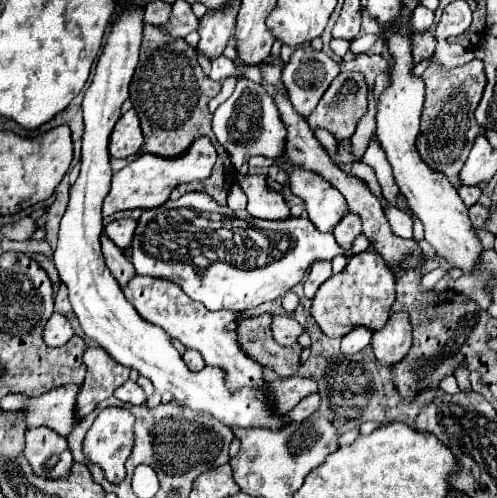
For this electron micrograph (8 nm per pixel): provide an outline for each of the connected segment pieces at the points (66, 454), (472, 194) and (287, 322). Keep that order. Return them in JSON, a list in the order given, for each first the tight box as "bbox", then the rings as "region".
[{"bbox":[25,427,73,479],"region":[[[37,427],[25,433],[25,459],[33,467],[33,473],[45,479],[67,479],[73,467],[73,455],[67,439],[59,433]]]},{"bbox":[459,187,481,207],"region":[[[461,187],[459,189],[459,195],[461,195],[461,199],[465,201],[465,205],[467,207],[471,207],[471,205],[475,205],[477,201],[479,201],[479,197],[481,197],[481,189],[479,187]]]},{"bbox":[271,315,303,345],"region":[[[271,315],[271,331],[273,331],[273,339],[279,345],[293,345],[299,333],[303,331],[303,327],[295,319],[289,319],[285,315]]]}]

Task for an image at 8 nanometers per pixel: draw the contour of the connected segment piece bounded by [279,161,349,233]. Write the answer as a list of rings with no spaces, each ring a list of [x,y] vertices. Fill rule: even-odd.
[[[279,161],[279,165],[291,171],[289,187],[297,197],[305,201],[311,223],[323,233],[333,233],[339,219],[349,213],[343,195],[317,173],[305,171],[301,167],[291,167],[285,161]]]

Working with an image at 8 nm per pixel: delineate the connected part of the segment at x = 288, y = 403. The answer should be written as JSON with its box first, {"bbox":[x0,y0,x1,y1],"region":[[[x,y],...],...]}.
{"bbox":[265,369,317,411],"region":[[[265,369],[265,377],[271,387],[271,395],[275,395],[275,401],[279,403],[279,411],[291,411],[301,399],[305,399],[311,393],[317,393],[317,381],[313,377],[299,377],[293,375],[289,379],[281,379],[273,375],[269,369]]]}

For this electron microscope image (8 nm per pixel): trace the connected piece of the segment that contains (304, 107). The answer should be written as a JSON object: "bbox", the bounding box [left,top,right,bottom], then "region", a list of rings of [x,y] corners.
{"bbox":[283,45,339,117],"region":[[[311,45],[295,49],[289,63],[283,67],[283,83],[289,89],[293,109],[309,117],[337,75],[339,65],[323,51],[315,51]]]}

